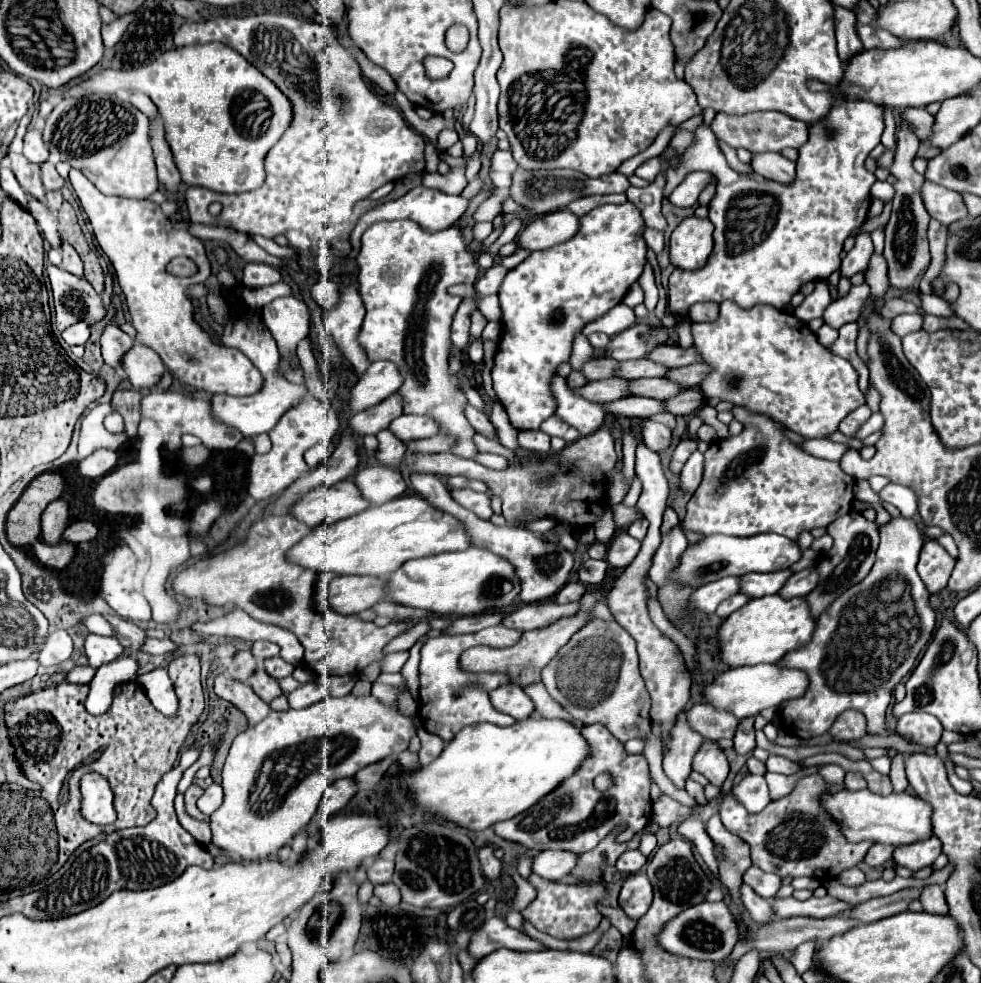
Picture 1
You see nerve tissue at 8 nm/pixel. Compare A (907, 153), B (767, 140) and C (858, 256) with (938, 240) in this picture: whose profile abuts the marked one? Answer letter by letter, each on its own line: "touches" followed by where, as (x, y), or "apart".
A: touches (928, 245)
B: apart
C: apart

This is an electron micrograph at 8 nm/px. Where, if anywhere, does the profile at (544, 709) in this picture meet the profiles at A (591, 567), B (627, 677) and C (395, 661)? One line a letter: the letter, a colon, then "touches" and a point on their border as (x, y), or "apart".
A: apart
B: touches (557, 701)
C: apart

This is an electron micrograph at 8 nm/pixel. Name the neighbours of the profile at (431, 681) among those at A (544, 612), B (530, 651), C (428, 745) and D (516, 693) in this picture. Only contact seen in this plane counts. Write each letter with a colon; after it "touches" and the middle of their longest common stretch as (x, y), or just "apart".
A: touches (515, 628)
B: touches (489, 647)
C: touches (433, 733)
D: touches (497, 708)

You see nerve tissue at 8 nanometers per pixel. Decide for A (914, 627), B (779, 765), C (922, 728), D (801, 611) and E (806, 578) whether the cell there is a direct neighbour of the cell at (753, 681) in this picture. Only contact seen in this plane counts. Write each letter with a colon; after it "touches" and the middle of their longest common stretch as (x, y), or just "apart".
A: touches (807, 677)
B: apart
C: apart
D: touches (753, 665)
E: apart

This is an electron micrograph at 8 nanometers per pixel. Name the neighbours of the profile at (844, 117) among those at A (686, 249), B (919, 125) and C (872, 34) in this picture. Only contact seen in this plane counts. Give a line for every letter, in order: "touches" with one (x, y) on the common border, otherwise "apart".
A: touches (709, 254)
B: apart
C: apart

